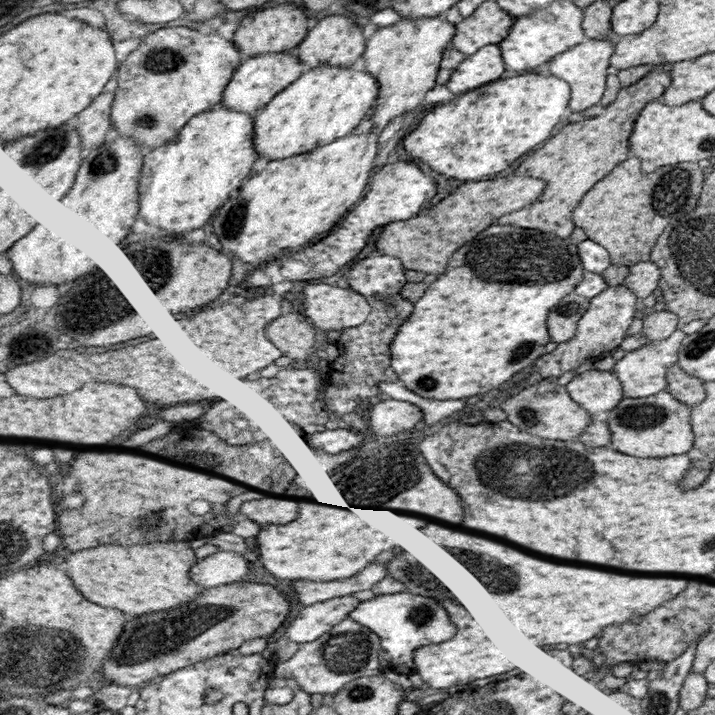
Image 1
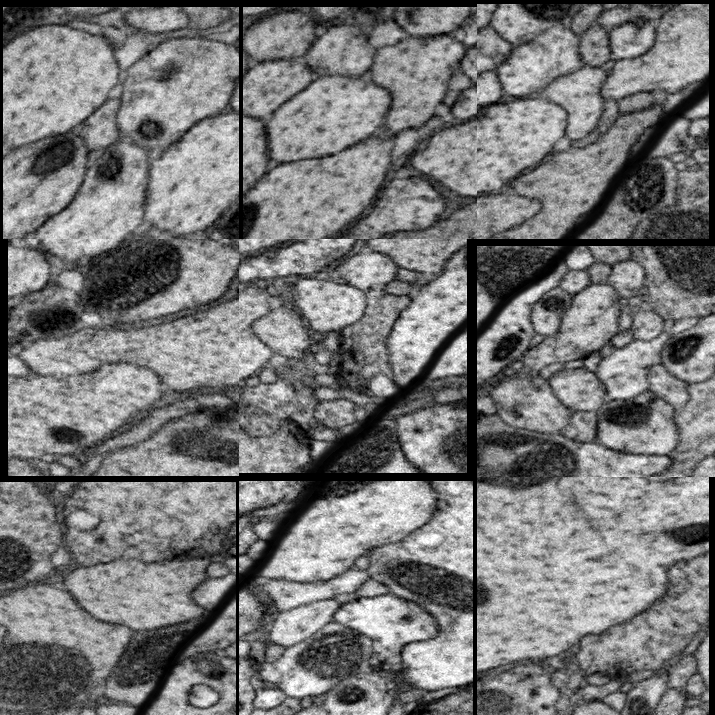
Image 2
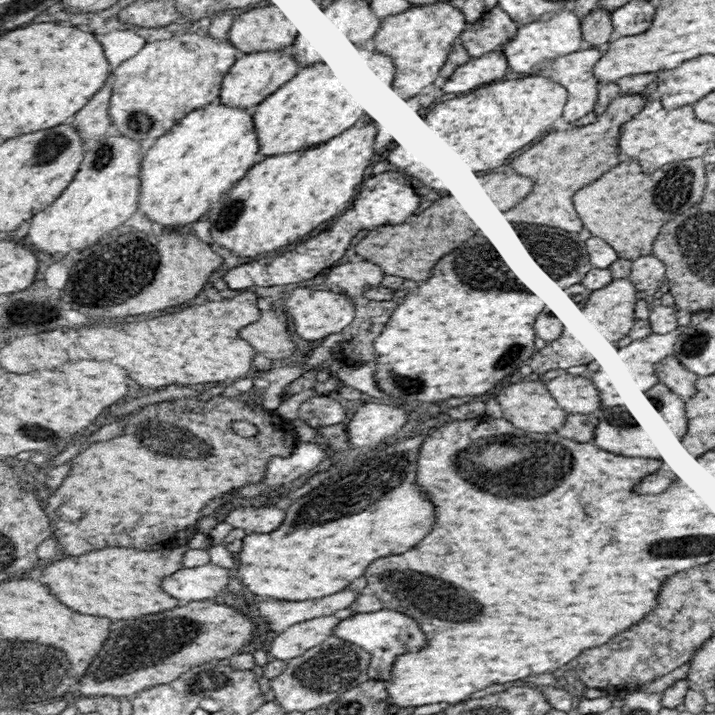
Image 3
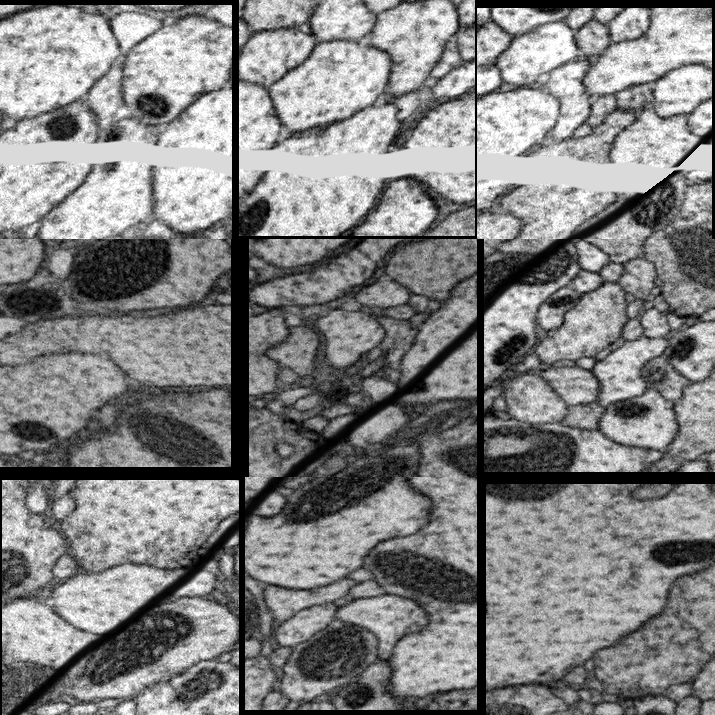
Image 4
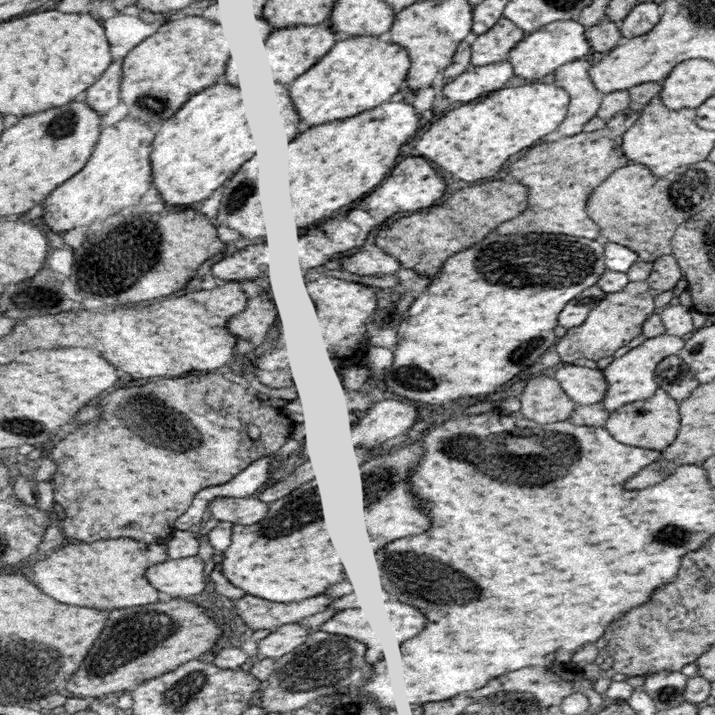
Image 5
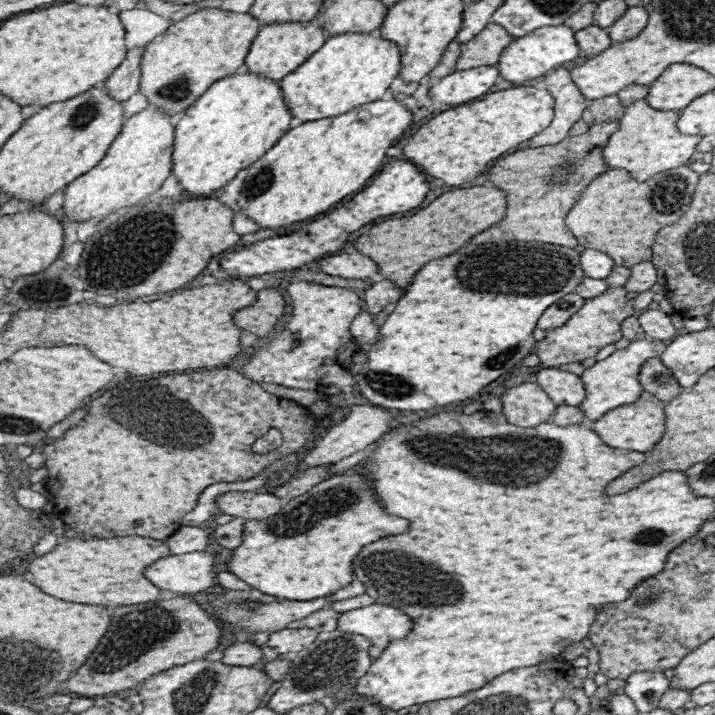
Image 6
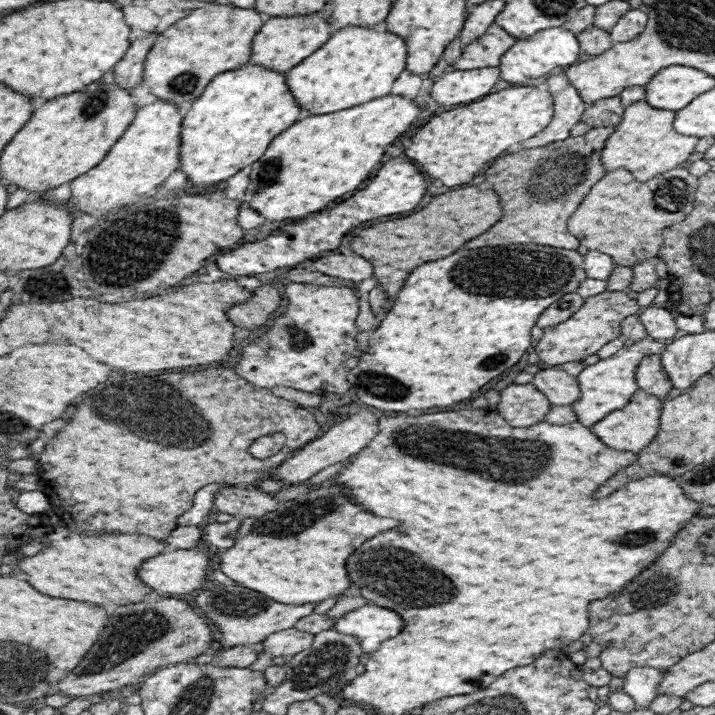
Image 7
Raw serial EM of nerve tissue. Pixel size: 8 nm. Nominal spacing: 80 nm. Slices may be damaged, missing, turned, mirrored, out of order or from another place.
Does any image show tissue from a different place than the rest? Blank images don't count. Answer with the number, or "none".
none

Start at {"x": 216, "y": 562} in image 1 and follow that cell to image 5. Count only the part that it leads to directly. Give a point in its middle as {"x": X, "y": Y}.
{"x": 177, "y": 578}

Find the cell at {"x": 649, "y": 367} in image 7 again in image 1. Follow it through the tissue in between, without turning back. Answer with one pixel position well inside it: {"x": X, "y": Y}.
{"x": 688, "y": 390}

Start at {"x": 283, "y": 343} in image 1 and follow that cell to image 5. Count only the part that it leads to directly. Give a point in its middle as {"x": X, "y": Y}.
{"x": 255, "y": 323}

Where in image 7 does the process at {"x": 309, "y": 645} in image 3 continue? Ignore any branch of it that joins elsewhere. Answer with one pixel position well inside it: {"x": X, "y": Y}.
{"x": 287, "y": 644}

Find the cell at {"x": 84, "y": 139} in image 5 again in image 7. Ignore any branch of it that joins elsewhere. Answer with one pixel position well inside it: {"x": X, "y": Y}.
{"x": 68, "y": 137}

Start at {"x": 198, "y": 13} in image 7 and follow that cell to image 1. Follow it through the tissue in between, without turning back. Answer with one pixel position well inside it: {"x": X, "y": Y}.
{"x": 178, "y": 72}

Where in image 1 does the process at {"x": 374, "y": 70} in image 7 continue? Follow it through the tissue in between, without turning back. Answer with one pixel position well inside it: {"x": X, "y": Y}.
{"x": 324, "y": 104}

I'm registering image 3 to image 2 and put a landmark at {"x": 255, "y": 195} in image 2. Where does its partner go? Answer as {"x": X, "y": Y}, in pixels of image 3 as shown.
{"x": 237, "y": 195}

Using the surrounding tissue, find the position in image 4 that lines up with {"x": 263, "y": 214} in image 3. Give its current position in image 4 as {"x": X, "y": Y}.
{"x": 283, "y": 225}

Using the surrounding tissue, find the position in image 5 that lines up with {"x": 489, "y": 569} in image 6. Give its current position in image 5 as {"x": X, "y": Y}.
{"x": 498, "y": 567}

